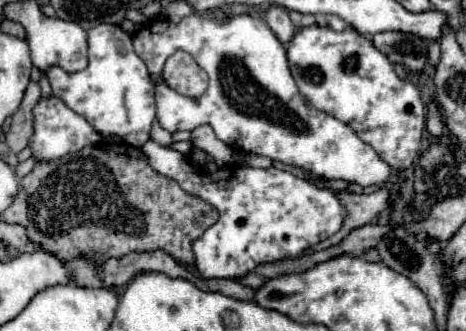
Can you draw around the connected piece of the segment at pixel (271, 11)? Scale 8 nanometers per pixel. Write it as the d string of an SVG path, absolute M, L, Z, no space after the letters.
M270 6L266 10L266 22L268 22L270 30L276 34L276 38L282 44L288 44L292 40L294 32L296 32L296 26L292 24L286 8L282 8L282 6Z

